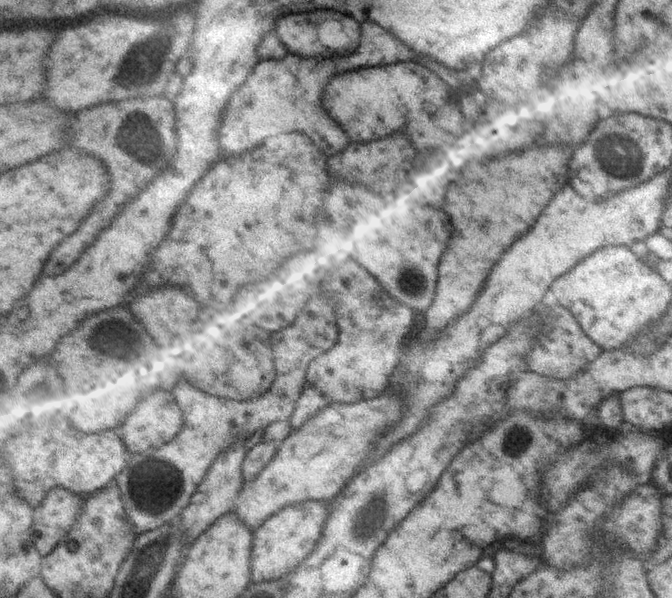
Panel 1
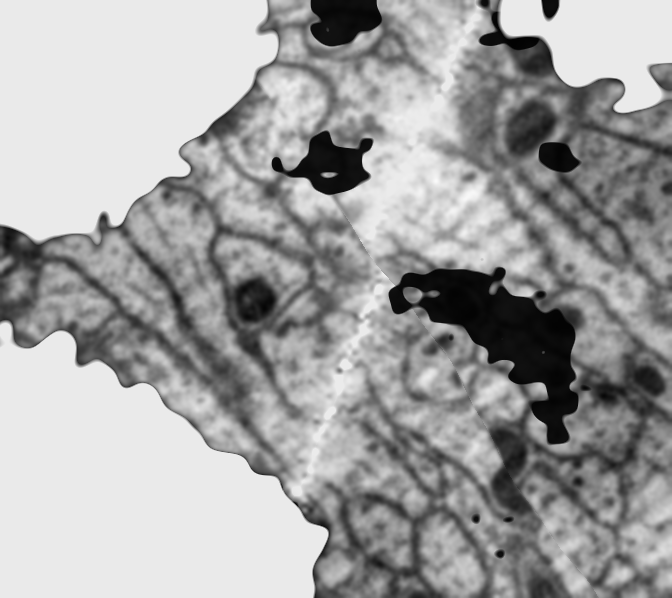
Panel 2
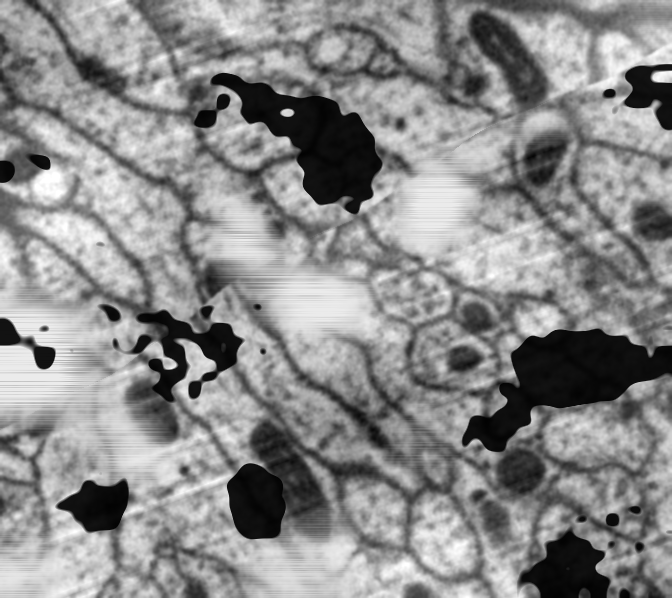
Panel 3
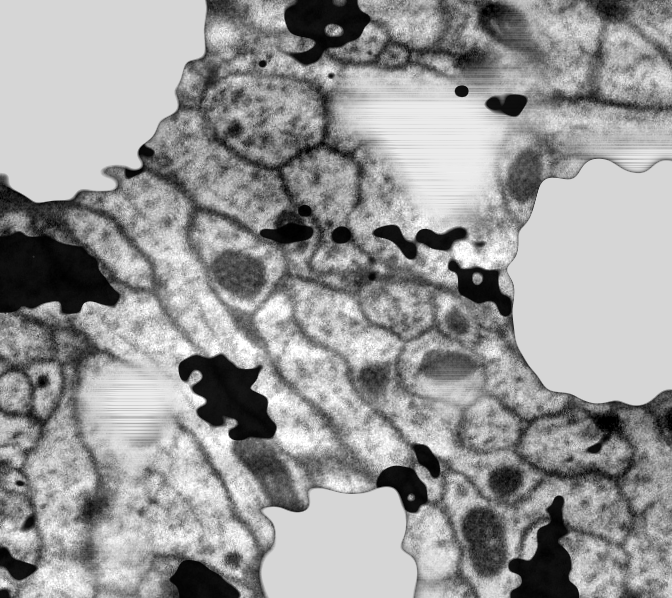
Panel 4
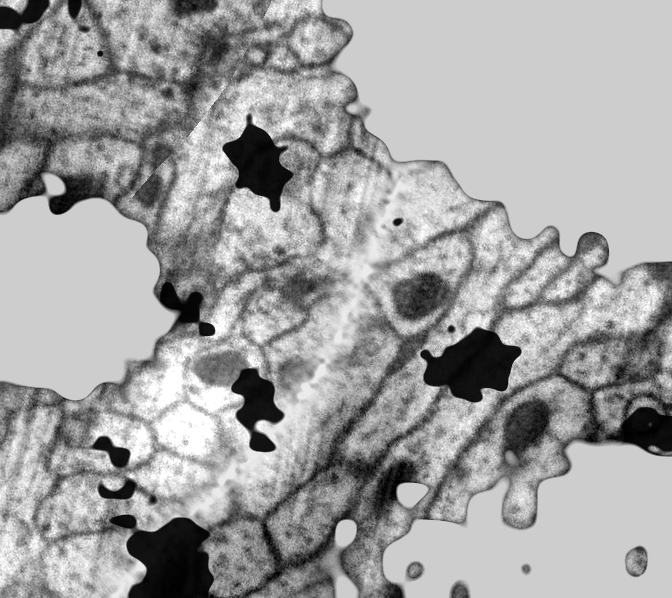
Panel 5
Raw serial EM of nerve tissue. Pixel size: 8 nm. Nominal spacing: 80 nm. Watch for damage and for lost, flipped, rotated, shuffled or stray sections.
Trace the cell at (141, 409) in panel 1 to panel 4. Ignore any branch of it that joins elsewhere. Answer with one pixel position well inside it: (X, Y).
(486, 427)

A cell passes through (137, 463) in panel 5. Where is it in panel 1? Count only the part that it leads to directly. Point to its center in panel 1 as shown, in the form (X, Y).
(49, 454)

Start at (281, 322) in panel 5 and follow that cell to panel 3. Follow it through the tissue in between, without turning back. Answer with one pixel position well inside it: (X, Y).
(419, 299)

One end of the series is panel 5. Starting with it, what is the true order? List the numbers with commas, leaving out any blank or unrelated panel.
5, 4, 3, 2, 1

